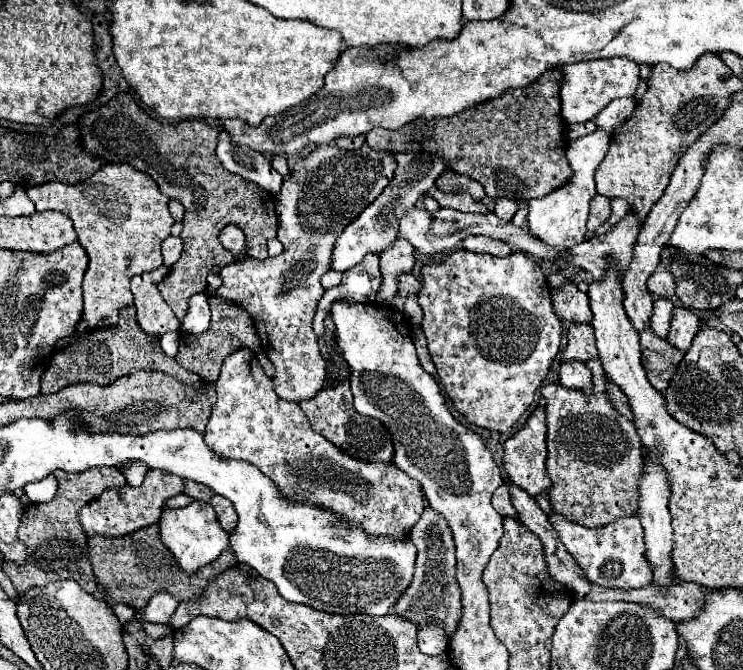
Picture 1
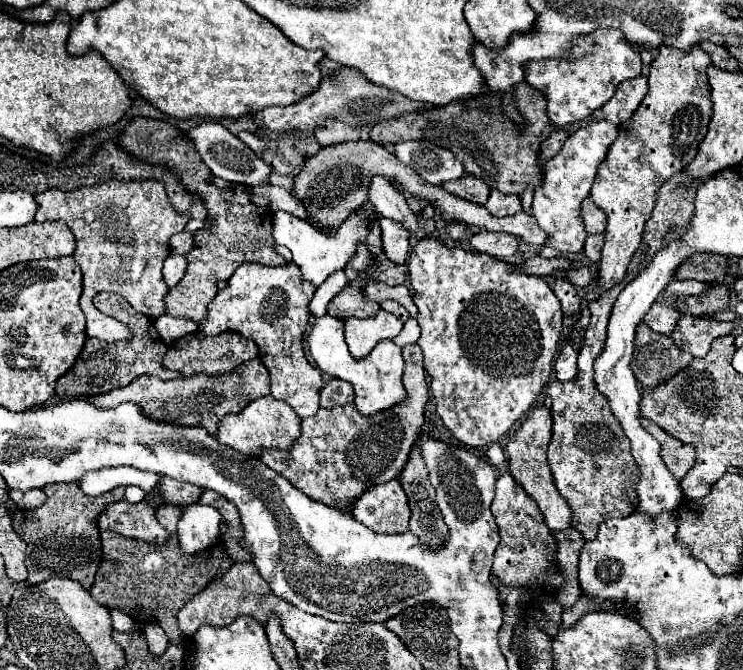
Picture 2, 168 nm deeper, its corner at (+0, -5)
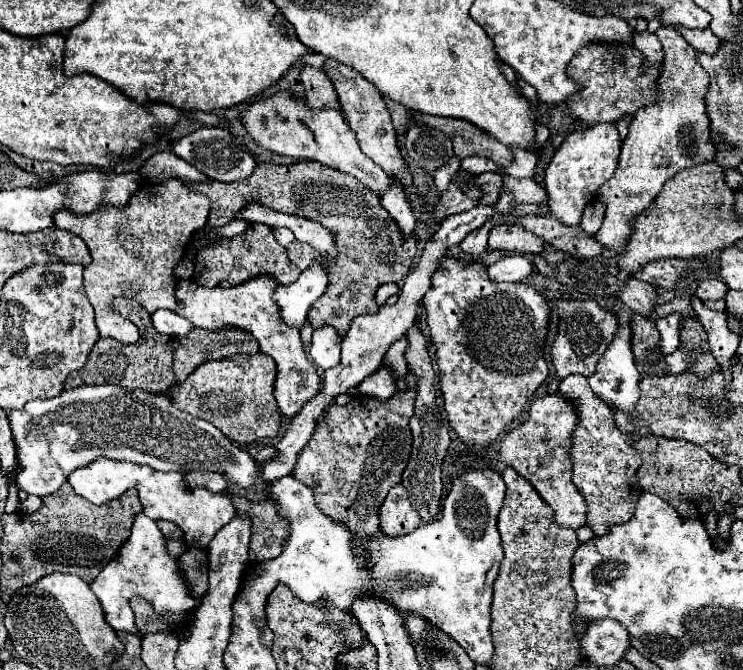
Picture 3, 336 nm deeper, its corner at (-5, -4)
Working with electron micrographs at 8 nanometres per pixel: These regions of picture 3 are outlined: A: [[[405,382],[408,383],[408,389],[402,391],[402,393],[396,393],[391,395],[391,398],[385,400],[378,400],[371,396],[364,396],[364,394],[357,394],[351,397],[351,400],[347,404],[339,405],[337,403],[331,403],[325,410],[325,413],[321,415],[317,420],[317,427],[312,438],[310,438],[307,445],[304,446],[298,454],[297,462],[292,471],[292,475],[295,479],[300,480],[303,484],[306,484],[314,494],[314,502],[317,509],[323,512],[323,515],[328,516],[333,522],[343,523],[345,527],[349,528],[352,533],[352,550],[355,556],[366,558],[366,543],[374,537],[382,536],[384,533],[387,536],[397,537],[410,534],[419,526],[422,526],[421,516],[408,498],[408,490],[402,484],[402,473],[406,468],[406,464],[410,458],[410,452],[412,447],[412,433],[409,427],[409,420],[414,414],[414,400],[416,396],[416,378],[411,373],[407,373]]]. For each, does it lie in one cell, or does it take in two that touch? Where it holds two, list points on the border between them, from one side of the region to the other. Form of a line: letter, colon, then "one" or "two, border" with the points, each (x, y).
A: two, border (401, 483), (397, 483), (388, 492), (380, 505), (377, 515), (379, 527), (383, 532)

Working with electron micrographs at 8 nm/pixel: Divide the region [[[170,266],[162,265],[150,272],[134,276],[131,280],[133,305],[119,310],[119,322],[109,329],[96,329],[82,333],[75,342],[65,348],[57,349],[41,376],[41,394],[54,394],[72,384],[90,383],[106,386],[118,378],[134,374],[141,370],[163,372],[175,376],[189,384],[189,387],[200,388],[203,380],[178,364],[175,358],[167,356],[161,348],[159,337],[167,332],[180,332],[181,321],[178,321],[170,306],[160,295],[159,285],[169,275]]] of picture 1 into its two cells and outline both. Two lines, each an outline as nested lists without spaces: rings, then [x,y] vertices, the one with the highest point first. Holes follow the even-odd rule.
[[[162,265],[150,272],[134,276],[131,280],[133,306],[136,308],[138,324],[148,334],[163,336],[167,332],[180,332],[178,321],[170,306],[160,295],[159,285],[169,275],[170,266]]]
[[[128,305],[119,310],[119,322],[109,329],[96,329],[82,333],[75,342],[65,348],[57,349],[41,376],[41,394],[54,394],[72,384],[90,383],[106,386],[118,378],[134,374],[141,370],[163,372],[175,376],[189,384],[189,387],[200,388],[203,380],[178,364],[175,358],[167,356],[161,348],[159,336],[144,332],[138,324],[136,308]]]

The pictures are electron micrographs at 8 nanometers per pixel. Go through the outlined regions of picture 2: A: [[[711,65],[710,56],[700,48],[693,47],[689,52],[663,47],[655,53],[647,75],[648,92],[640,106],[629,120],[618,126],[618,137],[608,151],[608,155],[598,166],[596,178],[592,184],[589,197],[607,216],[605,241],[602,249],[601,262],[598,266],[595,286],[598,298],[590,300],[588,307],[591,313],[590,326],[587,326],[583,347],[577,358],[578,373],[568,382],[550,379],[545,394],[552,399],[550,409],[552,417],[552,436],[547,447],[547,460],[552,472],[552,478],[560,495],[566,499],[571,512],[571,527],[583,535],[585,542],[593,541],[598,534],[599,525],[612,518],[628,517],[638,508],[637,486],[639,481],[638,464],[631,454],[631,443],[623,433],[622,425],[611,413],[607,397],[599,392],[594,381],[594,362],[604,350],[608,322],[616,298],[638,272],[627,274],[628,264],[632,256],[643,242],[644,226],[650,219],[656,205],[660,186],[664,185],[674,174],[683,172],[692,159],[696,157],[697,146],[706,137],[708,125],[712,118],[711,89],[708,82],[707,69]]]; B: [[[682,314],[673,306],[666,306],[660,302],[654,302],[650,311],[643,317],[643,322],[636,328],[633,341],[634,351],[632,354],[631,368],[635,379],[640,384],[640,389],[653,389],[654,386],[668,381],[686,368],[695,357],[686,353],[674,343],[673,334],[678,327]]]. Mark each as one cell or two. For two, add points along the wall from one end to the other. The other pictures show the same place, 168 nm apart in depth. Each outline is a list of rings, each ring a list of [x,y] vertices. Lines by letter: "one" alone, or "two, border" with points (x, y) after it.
A: two, border (626, 273), (618, 284), (607, 289), (598, 298)
B: two, border (643, 322), (655, 332), (672, 336)

